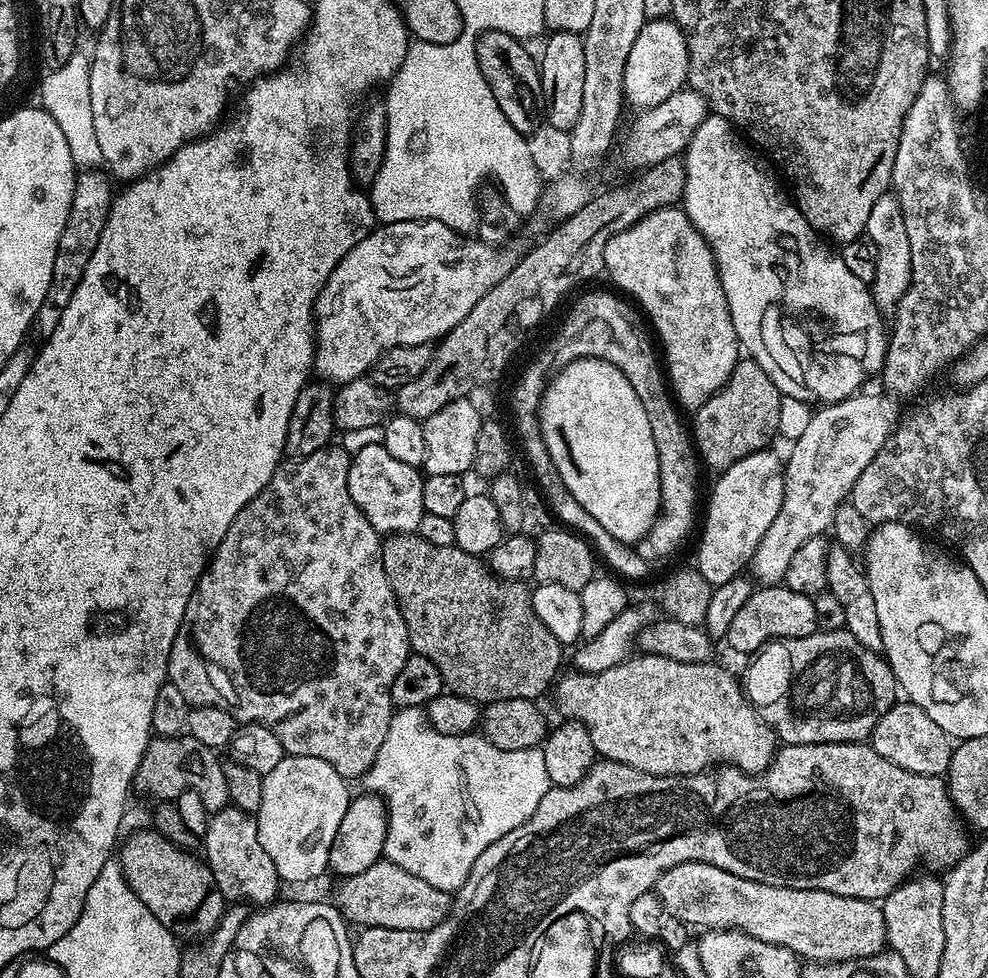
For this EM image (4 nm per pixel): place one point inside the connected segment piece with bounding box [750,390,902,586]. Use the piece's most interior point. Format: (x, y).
(840, 440)

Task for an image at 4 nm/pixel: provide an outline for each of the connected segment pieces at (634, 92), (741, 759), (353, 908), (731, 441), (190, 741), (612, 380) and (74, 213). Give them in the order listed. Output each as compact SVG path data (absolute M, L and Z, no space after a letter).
M671 18L649 19L644 28L634 41L634 46L630 47L629 60L625 66L624 78L624 99L629 105L631 103L636 110L653 108L660 102L666 102L670 94L680 91L688 82L688 43L684 37L684 32L680 29L675 20Z
M636 654L600 672L565 671L555 681L550 696L556 699L561 717L582 722L590 730L596 755L605 760L617 760L655 776L689 776L713 766L731 766L753 774L764 772L778 751L776 735L748 701L741 681L716 663L691 664Z
M383 858L370 866L370 870L343 877L339 883L334 903L349 925L360 924L361 929L389 928L425 932L445 920L452 907L449 893L438 890L438 886L432 886L430 882L422 882L422 878L414 878L410 870L402 870L402 866Z
M740 359L728 381L701 408L695 409L696 417L690 420L699 459L715 470L723 470L750 454L765 451L780 428L780 403L778 386L770 382L766 370L754 359Z
M187 734L179 736L161 736L148 743L146 754L142 754L142 762L138 762L135 791L145 792L153 796L153 801L176 801L183 792L193 792L202 798L209 814L220 812L229 807L228 791L226 790L226 774L224 764L210 746L202 746L194 737Z
M602 358L571 360L548 381L540 397L539 415L542 438L575 501L618 542L639 545L660 512L660 475L648 411L626 374Z
M84 170L77 175L74 202L70 202L70 218L66 218L66 230L62 230L62 238L54 254L54 274L50 290L46 290L46 298L34 321L34 332L37 332L40 338L54 334L54 326L58 326L62 310L70 306L70 298L74 298L74 290L86 270L86 262L90 262L92 251L98 246L98 238L106 226L106 218L110 214L114 199L114 187L112 188L111 183L113 184L113 181L100 170Z

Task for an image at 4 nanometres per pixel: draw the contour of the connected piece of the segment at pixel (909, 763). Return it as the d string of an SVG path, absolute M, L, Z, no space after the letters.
M897 702L890 710L886 710L886 714L878 718L878 726L874 726L870 743L875 752L882 754L886 762L894 762L894 766L902 766L902 770L910 770L914 774L938 777L943 777L947 773L954 747L953 737L948 736L946 730L942 730L942 726L938 726L938 722L934 722L930 714L926 714L926 710L911 702Z

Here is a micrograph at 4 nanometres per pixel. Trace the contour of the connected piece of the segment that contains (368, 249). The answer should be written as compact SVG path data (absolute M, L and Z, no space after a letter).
M407 220L406 222L394 222L393 224L380 224L368 237L360 239L358 246L348 249L348 253L342 258L342 262L338 262L338 266L334 266L326 286L322 288L316 299L314 313L314 323L316 325L315 375L336 386L351 380L358 380L365 374L371 373L372 367L378 362L378 358L382 358L390 350L394 350L398 346L432 344L443 338L450 330L454 330L454 326L458 326L458 322L462 322L462 318L466 318L466 314L470 314L470 310L474 310L474 306L479 300L485 294L490 294L490 290L494 290L494 286L498 286L498 282L502 282L502 278L506 278L506 274L512 269L513 265L513 261L508 260L507 254L500 252L504 250L499 247L486 244L479 238L468 239L472 238L455 232L450 226L446 226L437 220Z

